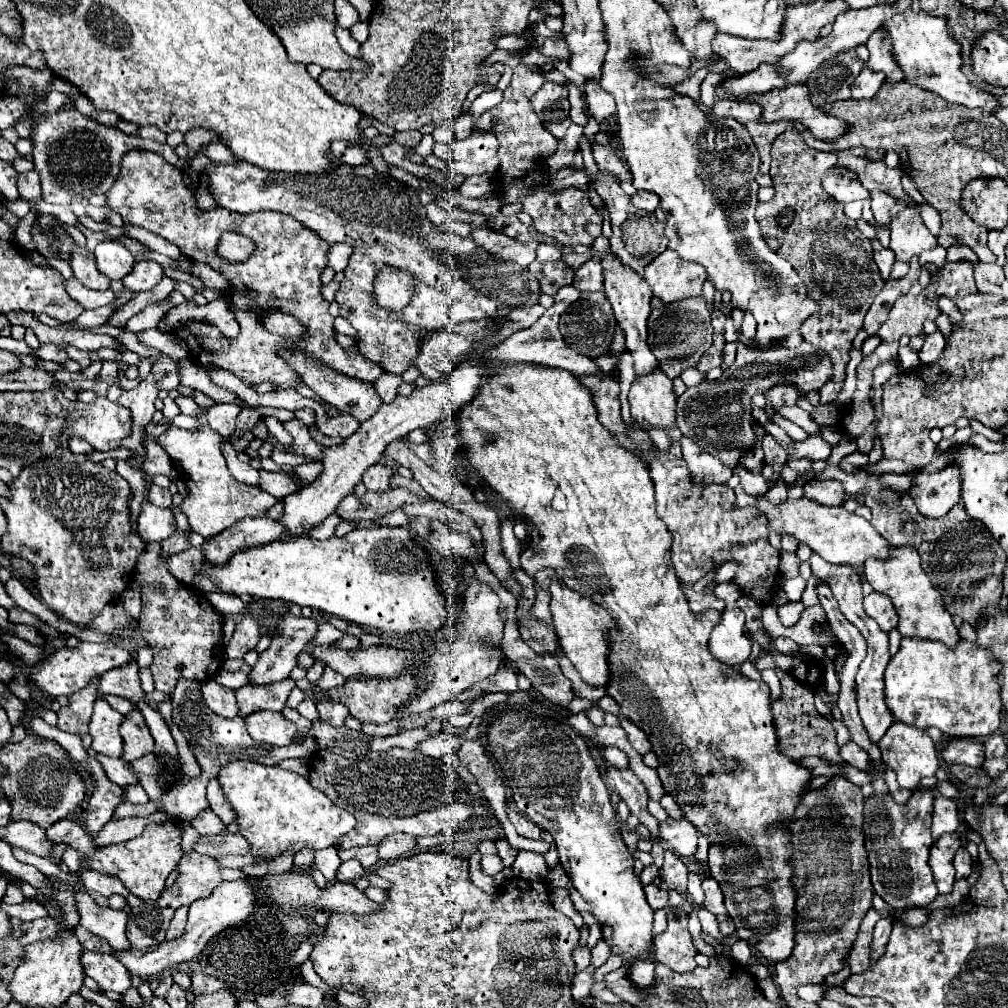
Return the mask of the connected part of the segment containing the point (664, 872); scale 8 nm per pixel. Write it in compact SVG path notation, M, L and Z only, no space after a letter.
M666 851L666 859L664 859L664 867L660 869L660 875L662 875L662 879L668 883L670 889L686 891L688 867L686 867L686 863L684 863L678 855Z

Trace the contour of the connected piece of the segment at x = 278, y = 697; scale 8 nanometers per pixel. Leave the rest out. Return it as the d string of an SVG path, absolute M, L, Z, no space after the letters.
M286 679L274 685L250 685L246 683L236 691L236 703L238 703L238 715L246 717L250 713L270 709L270 711L282 711L288 693L294 689L294 681Z

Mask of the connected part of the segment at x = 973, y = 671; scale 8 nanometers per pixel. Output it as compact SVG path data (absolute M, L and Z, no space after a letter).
M902 637L900 651L890 659L886 667L886 705L890 705L896 721L906 721L906 725L914 725L918 729L938 727L950 739L988 737L1000 727L1002 721L998 669L1002 669L1002 663L998 663L998 659L978 643L960 641L954 647L946 647L940 641Z

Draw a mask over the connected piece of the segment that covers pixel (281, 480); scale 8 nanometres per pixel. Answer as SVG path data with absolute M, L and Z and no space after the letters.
M260 471L260 483L258 487L266 493L270 493L272 497L276 497L278 501L282 501L284 497L296 493L302 489L298 475L288 475L284 471L278 471L278 473L268 473L268 471Z

